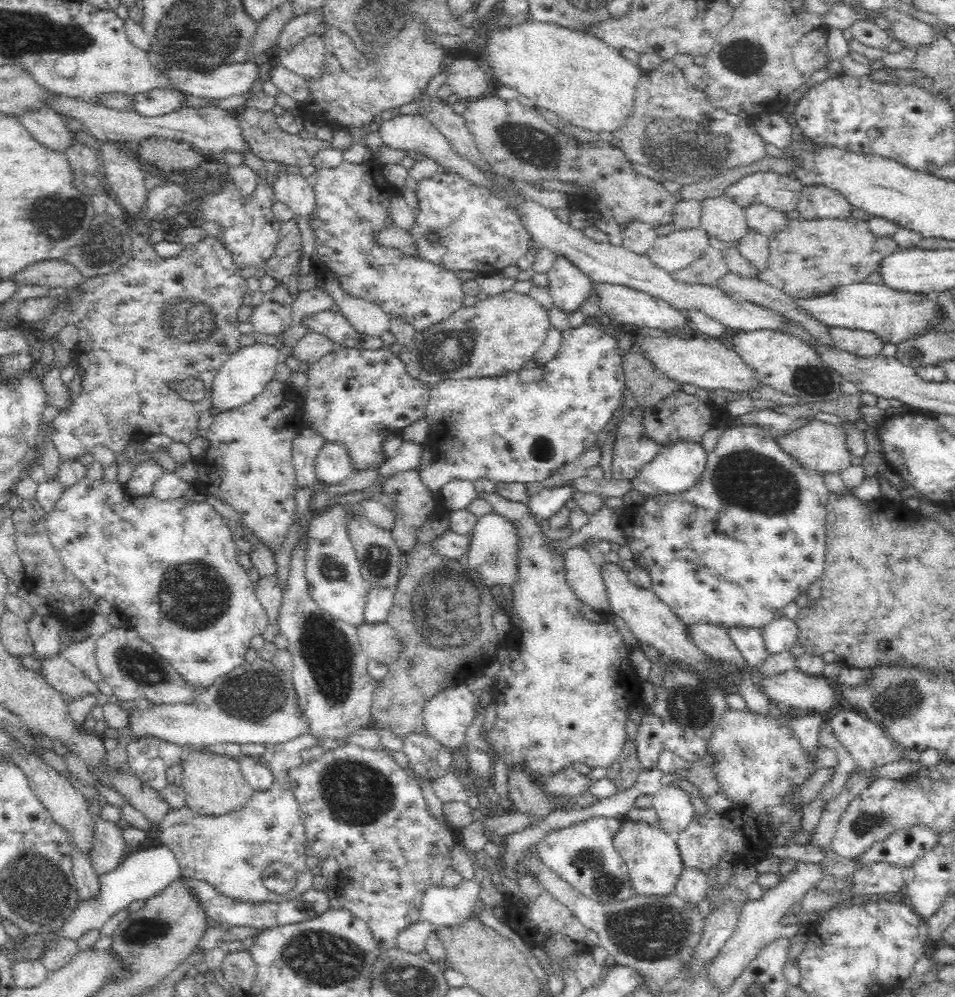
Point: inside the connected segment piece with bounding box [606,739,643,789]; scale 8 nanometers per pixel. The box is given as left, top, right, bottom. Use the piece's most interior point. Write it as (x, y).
(623, 771)

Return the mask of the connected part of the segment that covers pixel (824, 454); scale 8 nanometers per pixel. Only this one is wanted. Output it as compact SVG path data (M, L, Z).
M810 418L809 422L802 424L800 428L788 432L783 436L777 435L777 445L786 453L795 458L804 468L814 469L819 474L838 473L851 463L851 454L846 447L846 438L834 424L827 424Z

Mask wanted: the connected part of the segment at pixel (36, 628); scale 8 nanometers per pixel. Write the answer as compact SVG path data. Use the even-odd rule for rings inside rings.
M34 614L34 618L27 624L31 640L34 642L35 657L48 660L61 655L63 648L60 647L60 636L63 629L53 614Z

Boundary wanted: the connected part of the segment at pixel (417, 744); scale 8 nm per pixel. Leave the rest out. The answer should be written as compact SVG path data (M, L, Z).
M410 734L404 743L411 768L426 780L436 780L455 769L455 752L426 734Z

